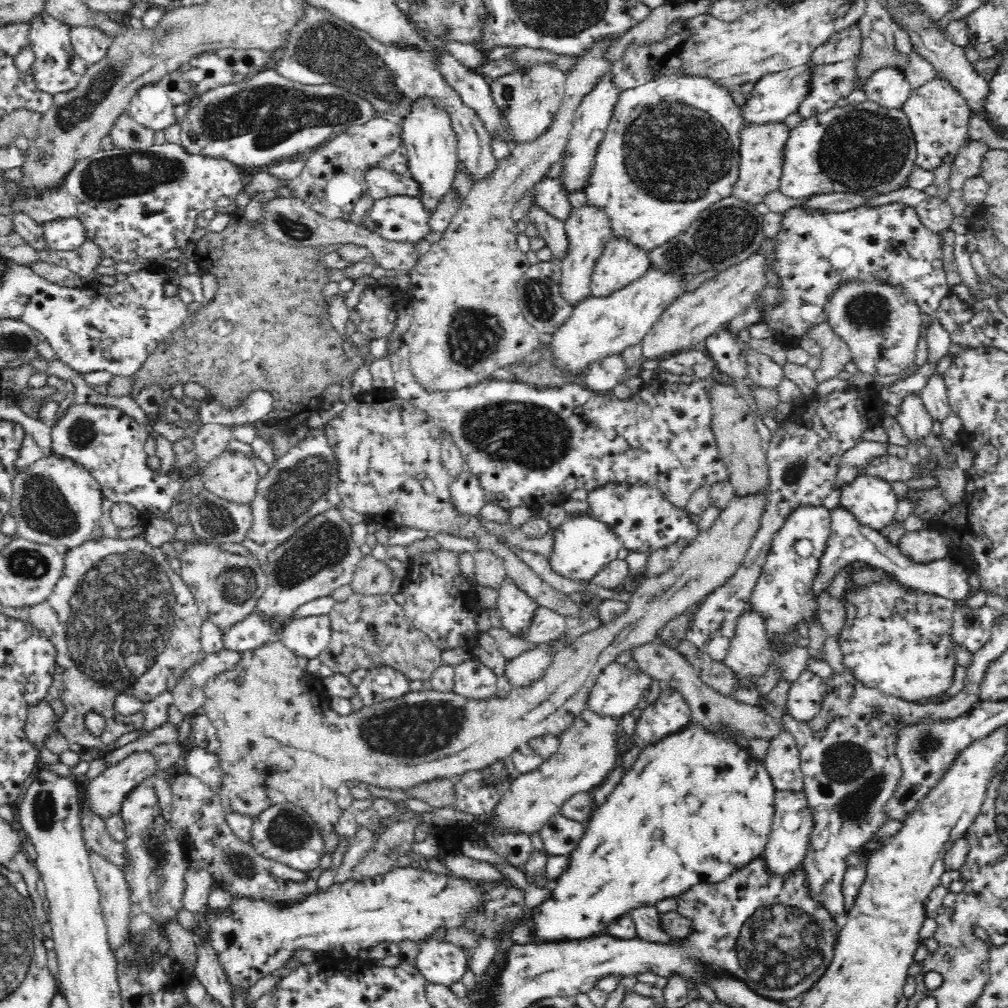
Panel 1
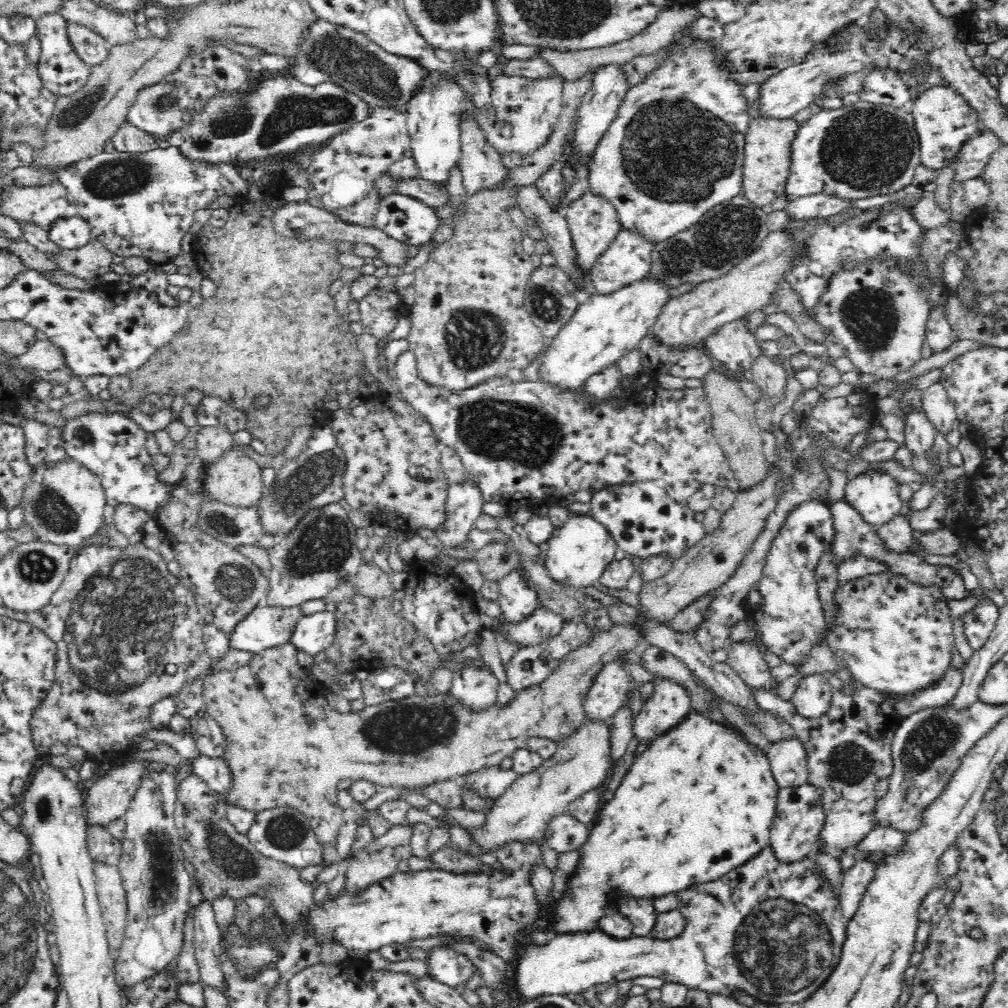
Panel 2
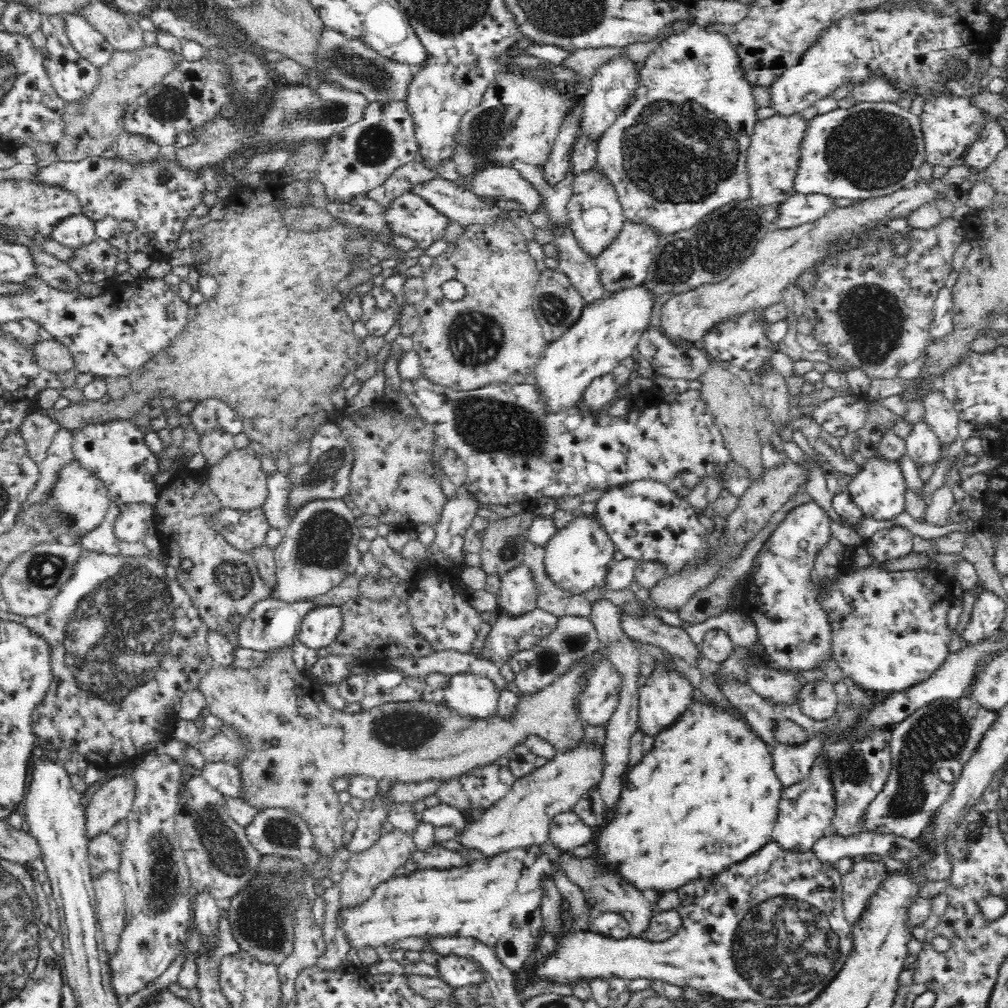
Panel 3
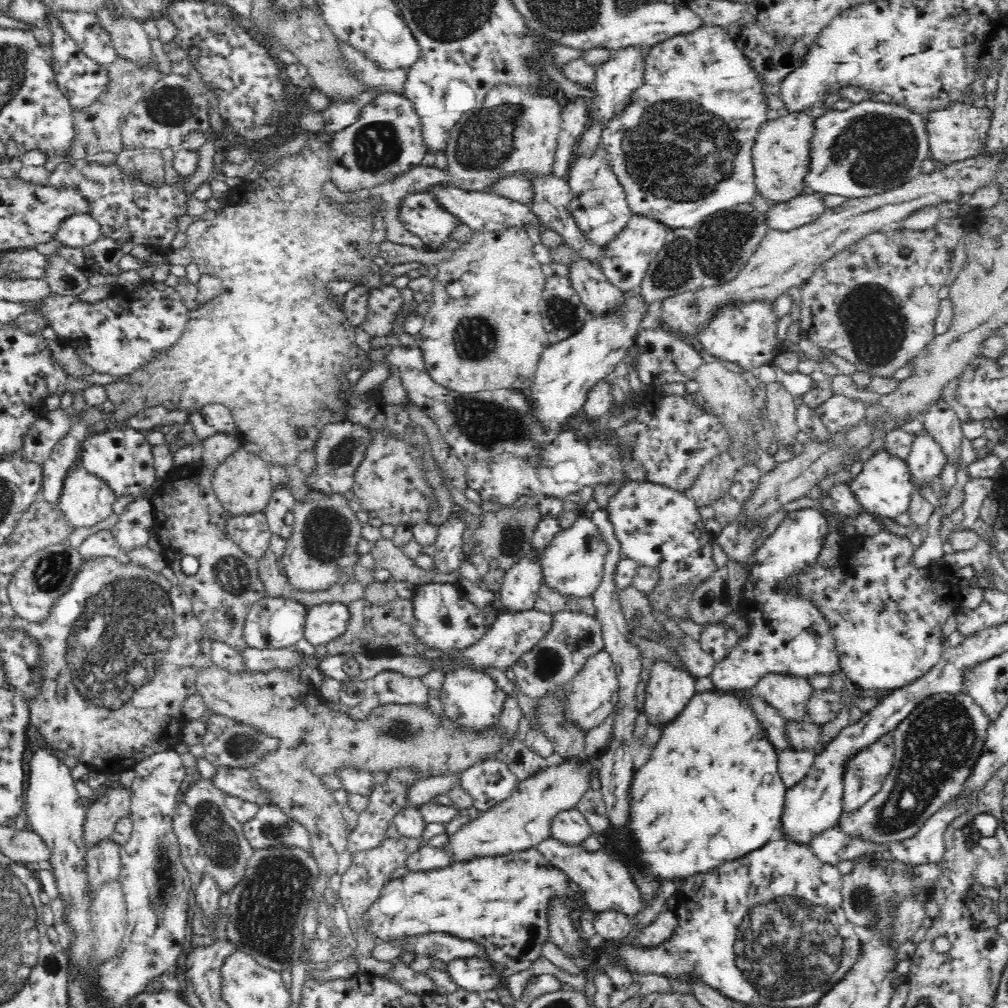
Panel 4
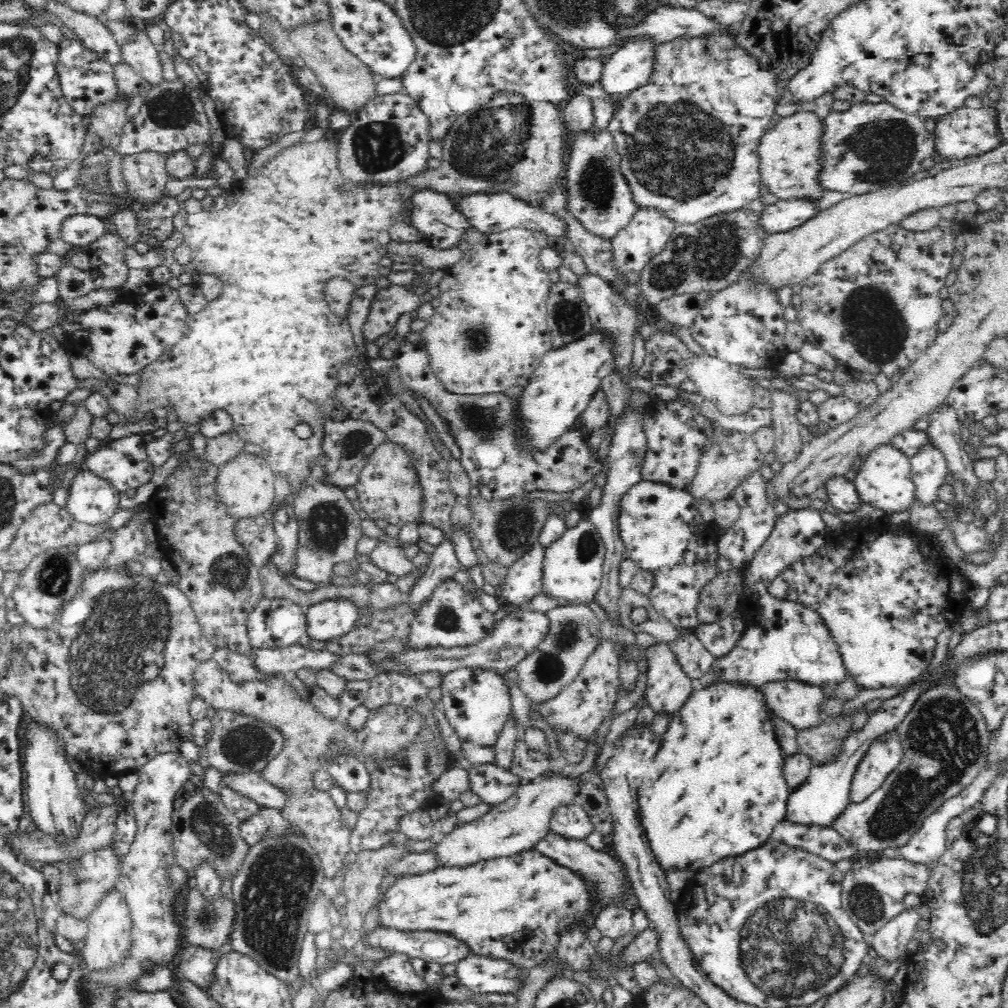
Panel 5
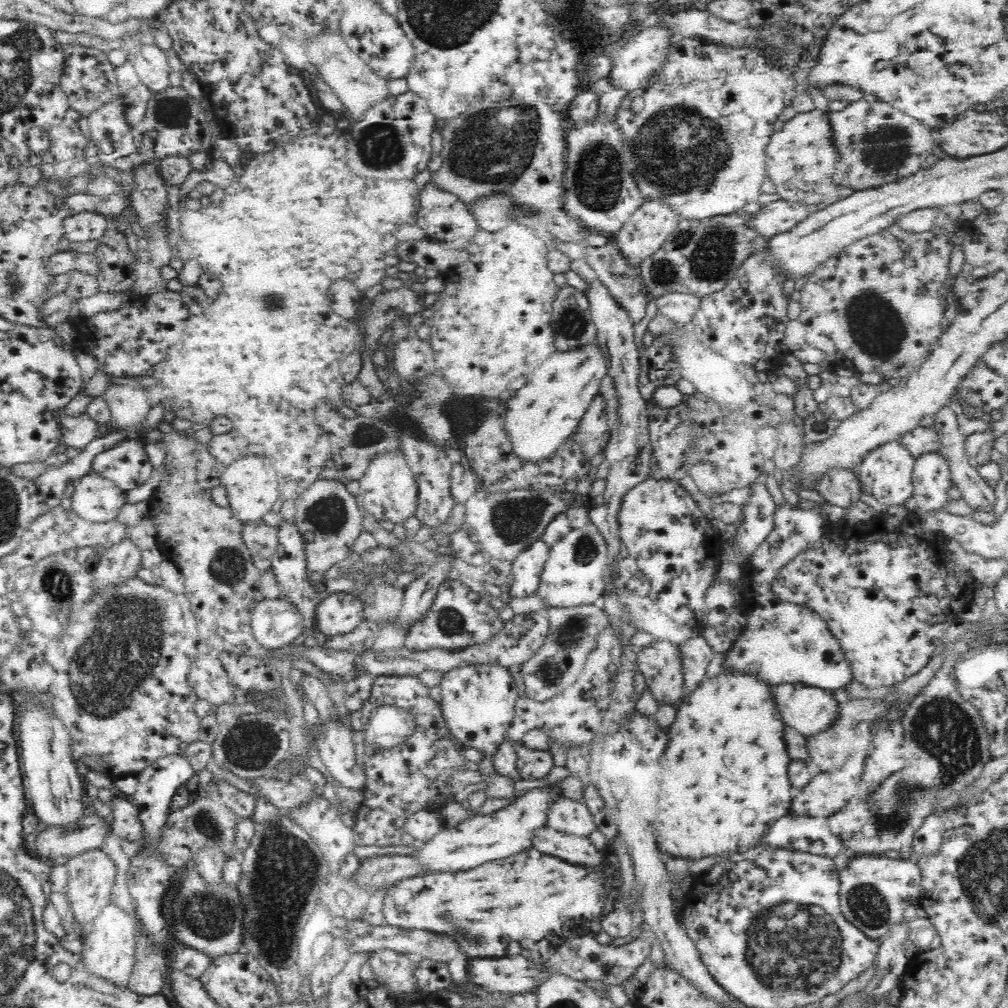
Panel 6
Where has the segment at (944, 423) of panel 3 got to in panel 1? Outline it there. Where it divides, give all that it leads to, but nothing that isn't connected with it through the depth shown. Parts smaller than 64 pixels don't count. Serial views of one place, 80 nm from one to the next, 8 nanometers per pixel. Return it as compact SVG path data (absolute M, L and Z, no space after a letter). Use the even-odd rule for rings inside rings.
M938 374L930 376L929 382L924 386L918 396L922 400L928 415L933 420L936 420L936 422L944 422L950 416L952 408L949 404L943 376Z

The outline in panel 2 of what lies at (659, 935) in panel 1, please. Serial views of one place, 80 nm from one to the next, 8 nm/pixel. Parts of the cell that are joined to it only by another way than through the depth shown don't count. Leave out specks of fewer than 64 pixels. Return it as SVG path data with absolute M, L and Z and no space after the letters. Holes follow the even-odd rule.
M620 895L613 900L613 908L630 921L631 933L634 936L649 936L652 932L657 915L652 899Z

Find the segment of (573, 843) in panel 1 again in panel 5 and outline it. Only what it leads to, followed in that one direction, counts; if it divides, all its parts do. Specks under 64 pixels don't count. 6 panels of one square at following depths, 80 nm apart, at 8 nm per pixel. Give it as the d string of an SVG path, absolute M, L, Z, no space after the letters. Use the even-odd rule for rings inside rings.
M576 802L558 806L550 818L549 828L551 837L561 836L581 843L596 831L586 810Z

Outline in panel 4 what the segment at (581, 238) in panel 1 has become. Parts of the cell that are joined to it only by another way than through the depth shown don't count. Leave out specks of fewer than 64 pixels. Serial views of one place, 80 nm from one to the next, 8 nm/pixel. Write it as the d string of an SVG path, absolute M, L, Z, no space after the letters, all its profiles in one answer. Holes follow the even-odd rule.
M600 143L590 156L584 156L584 152L578 156L574 153L565 177L572 191L568 208L574 220L580 230L586 233L586 237L596 245L604 246L628 226L630 217L633 215L626 201L626 191L610 164L612 164L612 155Z

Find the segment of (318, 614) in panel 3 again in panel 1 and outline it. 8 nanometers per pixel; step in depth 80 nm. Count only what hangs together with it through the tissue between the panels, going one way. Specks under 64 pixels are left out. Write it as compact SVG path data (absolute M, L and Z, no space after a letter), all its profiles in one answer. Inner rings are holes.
M328 615L295 619L284 628L282 642L298 656L316 658L330 644L331 619Z

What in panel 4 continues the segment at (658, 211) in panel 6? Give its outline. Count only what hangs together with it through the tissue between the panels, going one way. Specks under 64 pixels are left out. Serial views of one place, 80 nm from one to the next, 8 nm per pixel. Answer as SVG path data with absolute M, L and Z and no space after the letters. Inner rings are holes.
M634 213L628 222L628 226L618 233L618 236L606 245L606 256L602 258L602 272L624 292L633 292L640 288L641 278L646 272L651 260L662 250L666 242L668 225L646 214Z

